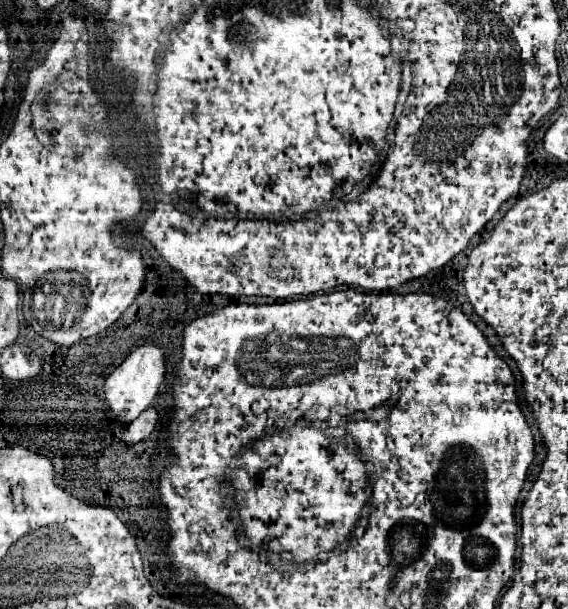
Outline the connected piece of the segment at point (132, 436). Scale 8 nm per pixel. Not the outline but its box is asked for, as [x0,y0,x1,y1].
[122,409,158,447]

